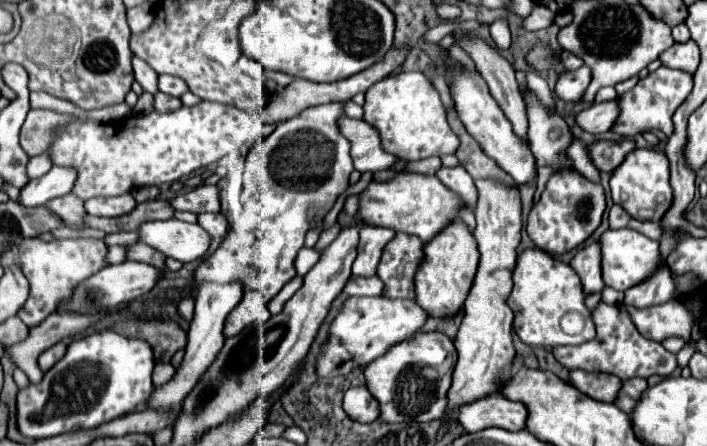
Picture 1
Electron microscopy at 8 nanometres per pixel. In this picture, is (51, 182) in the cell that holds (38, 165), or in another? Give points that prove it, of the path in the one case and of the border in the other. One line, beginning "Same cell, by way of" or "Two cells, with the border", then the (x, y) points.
Two cells, with the border (28, 181), (41, 178), (41, 176), (44, 176), (51, 170), (52, 165)

